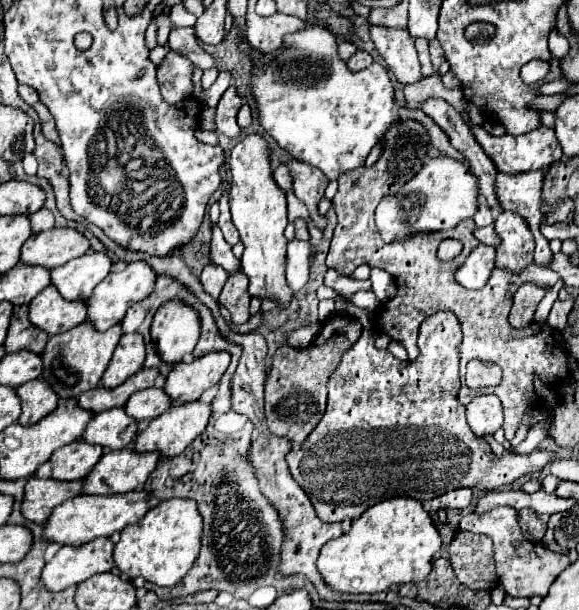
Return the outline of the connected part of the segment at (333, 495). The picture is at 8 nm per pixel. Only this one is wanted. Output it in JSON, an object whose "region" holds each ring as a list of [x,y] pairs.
{"region":[[[437,312],[421,324],[417,340],[420,354],[413,362],[401,362],[387,350],[377,350],[375,338],[375,328],[363,330],[357,344],[345,352],[341,364],[327,382],[327,412],[309,434],[309,440],[287,456],[291,476],[305,490],[315,514],[323,522],[355,520],[373,504],[395,496],[409,496],[425,502],[457,488],[495,490],[513,484],[521,476],[543,470],[545,464],[555,458],[551,452],[541,450],[531,454],[505,452],[497,458],[489,444],[471,432],[465,420],[465,406],[457,400],[459,352],[455,348],[461,344],[461,328],[457,318],[449,316],[449,312]]]}

